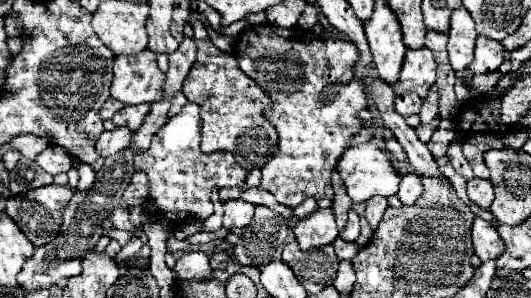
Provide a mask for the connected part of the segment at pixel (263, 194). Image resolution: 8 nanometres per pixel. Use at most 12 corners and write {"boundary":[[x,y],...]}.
{"boundary":[[247,188],[241,200],[261,204],[291,218],[293,210],[275,202],[273,194],[263,188]]}

